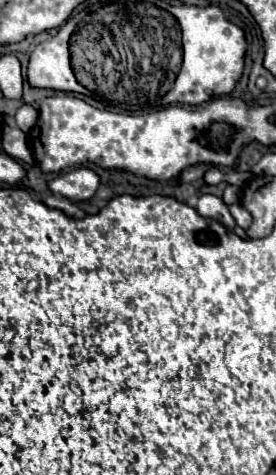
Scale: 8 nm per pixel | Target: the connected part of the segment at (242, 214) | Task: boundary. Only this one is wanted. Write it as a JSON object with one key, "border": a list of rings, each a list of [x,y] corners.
{"border":[[[229,205],[229,211],[235,217],[235,221],[237,221],[239,227],[247,229],[251,225],[251,213],[245,207],[241,207],[241,205]]]}

